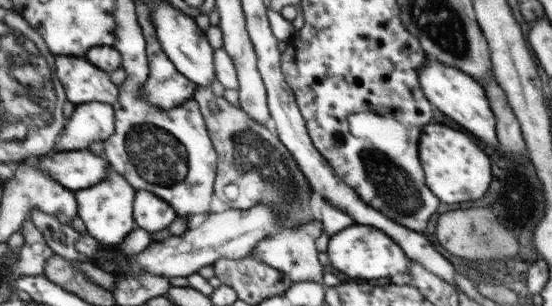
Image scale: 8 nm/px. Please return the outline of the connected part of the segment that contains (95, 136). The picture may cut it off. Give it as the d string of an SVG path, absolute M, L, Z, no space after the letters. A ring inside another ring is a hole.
M94 101L70 106L67 112L67 119L68 124L64 127L63 132L59 134L55 149L46 156L58 154L58 152L88 150L94 143L107 141L114 133L114 109L111 105L103 102Z

